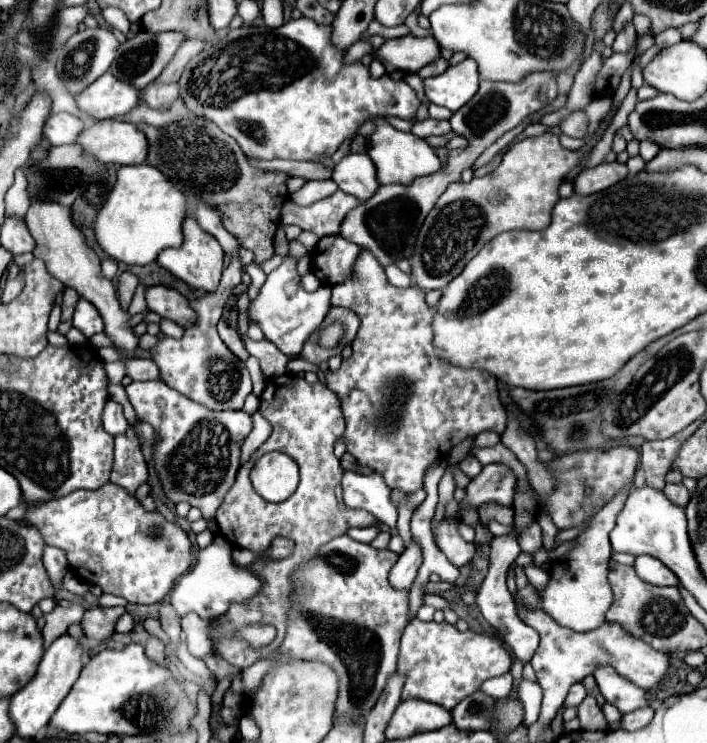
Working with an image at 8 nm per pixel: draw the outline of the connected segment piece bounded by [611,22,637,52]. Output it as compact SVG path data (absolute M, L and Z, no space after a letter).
M629 22L621 32L617 32L617 38L615 38L615 42L613 42L613 52L625 52L625 50L629 50L631 48L631 44L635 42L635 38L637 38L637 32L635 32L635 26Z

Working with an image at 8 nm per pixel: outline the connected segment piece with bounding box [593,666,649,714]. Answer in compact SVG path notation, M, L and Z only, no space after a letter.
M597 666L593 672L593 678L601 690L601 694L605 696L605 700L613 706L617 706L617 710L621 714L627 714L639 706L647 706L647 694L643 690L639 690L639 686L635 686L631 680L619 676L615 672L615 668L611 666Z

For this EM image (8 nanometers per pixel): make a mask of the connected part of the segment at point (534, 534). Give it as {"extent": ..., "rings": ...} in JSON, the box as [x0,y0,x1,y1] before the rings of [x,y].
{"extent":[519,522,541,556],"rings":[[[533,522],[527,530],[523,530],[523,538],[519,538],[519,546],[521,546],[521,552],[527,552],[531,556],[541,548],[541,530],[537,522]]]}

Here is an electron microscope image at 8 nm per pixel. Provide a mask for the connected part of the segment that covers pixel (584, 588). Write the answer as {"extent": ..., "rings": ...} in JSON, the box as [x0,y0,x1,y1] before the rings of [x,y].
{"extent":[541,490,629,632],"rings":[[[621,490],[613,500],[609,500],[589,520],[589,528],[577,538],[577,548],[573,548],[569,554],[565,554],[553,564],[551,582],[541,594],[541,606],[559,626],[571,628],[575,632],[589,632],[605,622],[607,606],[611,606],[611,588],[607,582],[611,558],[609,532],[615,526],[615,518],[623,508],[623,502],[627,500],[627,492],[629,490]]]}

